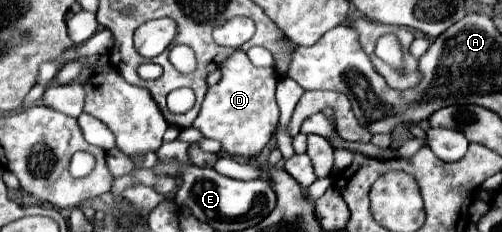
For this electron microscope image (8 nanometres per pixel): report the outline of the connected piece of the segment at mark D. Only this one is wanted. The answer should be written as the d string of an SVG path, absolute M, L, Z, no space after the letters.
M235 50L223 66L221 66L221 82L211 86L201 114L195 118L193 128L197 128L203 136L215 138L221 142L221 148L231 156L245 156L249 160L257 158L265 144L271 140L271 132L279 124L279 106L275 102L275 86L277 78L273 68L257 68L251 64L245 52Z

